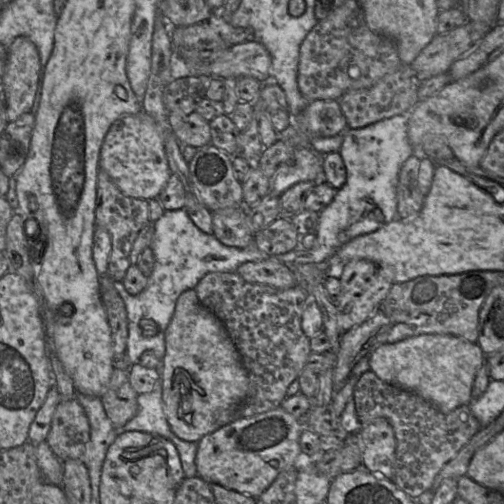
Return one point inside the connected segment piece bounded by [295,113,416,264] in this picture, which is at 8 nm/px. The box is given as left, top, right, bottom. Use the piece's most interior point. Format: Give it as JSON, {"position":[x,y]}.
{"position":[373,155]}

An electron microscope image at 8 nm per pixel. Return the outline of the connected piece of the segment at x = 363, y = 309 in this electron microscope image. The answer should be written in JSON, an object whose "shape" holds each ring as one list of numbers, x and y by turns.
{"shape":[[365,259,345,263,340,274,340,292,336,300,337,322,344,330,350,330,365,322,378,309,388,295,393,283,383,274,381,268]]}

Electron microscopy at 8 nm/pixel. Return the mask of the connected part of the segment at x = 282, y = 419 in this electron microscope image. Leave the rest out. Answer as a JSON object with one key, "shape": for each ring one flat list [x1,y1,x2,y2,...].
{"shape":[[282,407,235,419,198,442,197,475,207,482,257,498,283,470,301,462,299,438,303,429,302,423]]}

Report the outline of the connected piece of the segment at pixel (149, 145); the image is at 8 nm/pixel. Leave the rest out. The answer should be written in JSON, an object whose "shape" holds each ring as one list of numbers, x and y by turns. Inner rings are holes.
{"shape":[[143,110,116,119,104,137,99,169,106,172,118,189,128,197,144,200,158,198,171,171,155,120]]}

